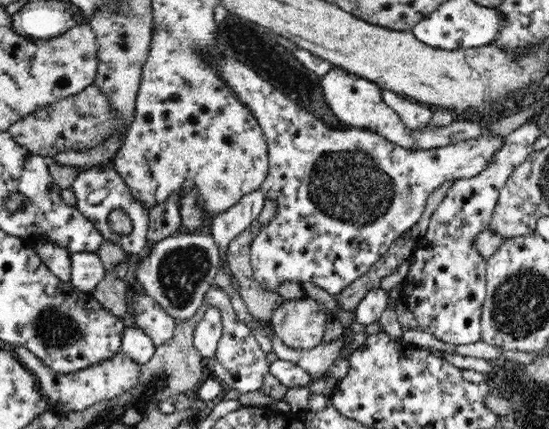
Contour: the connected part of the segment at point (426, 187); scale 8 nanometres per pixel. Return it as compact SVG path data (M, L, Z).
M225 53L208 59L208 64L252 112L266 136L269 170L260 189L276 202L276 217L260 228L251 243L251 268L254 279L269 292L275 292L282 282L292 281L314 283L329 294L340 296L389 250L396 238L416 225L426 207L426 199L434 189L444 181L476 177L504 145L502 136L485 129L477 138L454 145L427 150L406 149L374 131L326 125L256 75L253 69Z

